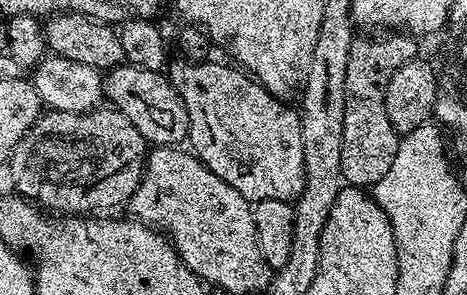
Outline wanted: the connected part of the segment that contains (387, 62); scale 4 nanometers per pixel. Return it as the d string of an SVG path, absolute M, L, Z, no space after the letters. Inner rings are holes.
M392 30L387 34L364 34L364 37L353 39L350 46L350 58L346 62L346 114L342 126L342 174L351 187L367 189L374 186L394 166L394 158L398 154L401 137L392 125L390 114L386 110L386 86L390 86L390 78L394 78L394 70L398 70L406 62L417 59L417 37L405 34L400 30Z

